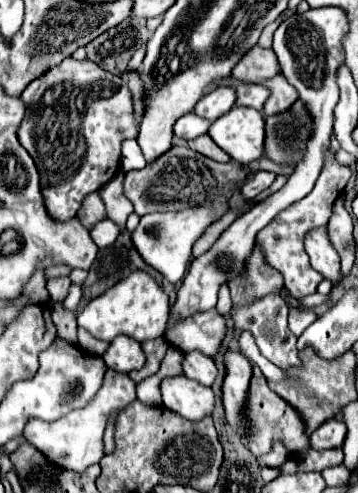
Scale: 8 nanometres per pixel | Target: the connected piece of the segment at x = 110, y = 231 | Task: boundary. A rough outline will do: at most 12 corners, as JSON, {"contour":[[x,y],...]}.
{"contour":[[100,220],[90,236],[99,247],[106,248],[120,234],[112,220]]}

